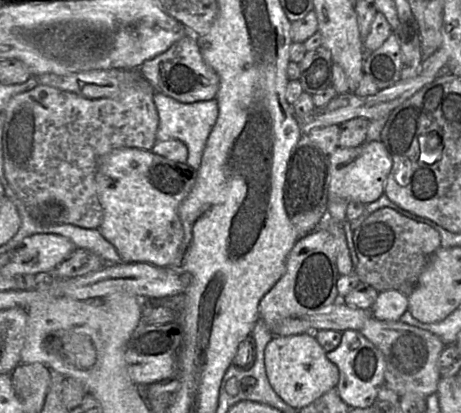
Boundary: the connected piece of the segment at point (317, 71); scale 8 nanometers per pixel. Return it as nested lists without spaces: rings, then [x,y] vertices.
[[[323,45],[307,51],[299,63],[303,91],[313,95],[332,86],[333,65],[331,52]]]

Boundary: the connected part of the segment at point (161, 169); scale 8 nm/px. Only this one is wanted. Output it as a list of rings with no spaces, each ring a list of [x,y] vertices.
[[[116,149],[104,156],[96,174],[97,192],[103,208],[100,234],[117,250],[125,263],[143,262],[158,267],[177,264],[184,232],[179,207],[191,192],[196,170],[151,151]]]

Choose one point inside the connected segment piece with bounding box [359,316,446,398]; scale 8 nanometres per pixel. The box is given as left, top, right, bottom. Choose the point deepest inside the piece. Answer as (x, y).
(411, 354)

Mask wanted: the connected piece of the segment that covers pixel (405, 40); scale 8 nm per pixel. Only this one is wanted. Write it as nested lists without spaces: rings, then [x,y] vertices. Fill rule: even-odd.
[[[413,16],[407,21],[400,22],[393,31],[400,44],[402,52],[401,79],[410,79],[421,74],[423,54],[418,22]]]

